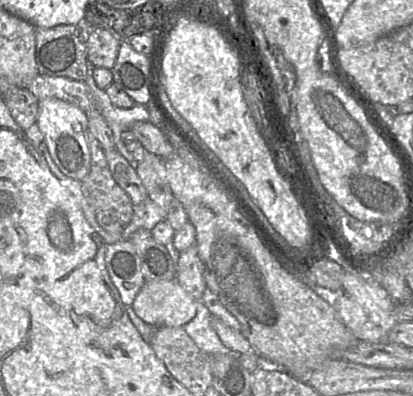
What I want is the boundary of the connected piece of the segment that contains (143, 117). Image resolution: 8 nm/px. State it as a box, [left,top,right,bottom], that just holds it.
[85,62,149,170]

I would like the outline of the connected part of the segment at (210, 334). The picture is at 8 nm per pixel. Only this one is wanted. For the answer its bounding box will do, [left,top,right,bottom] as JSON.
[183,301,231,355]

